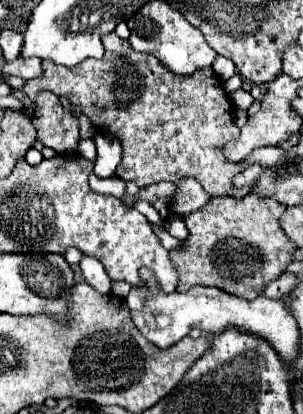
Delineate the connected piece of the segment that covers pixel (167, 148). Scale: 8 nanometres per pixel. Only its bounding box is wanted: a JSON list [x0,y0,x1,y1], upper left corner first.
[24,32,286,198]

